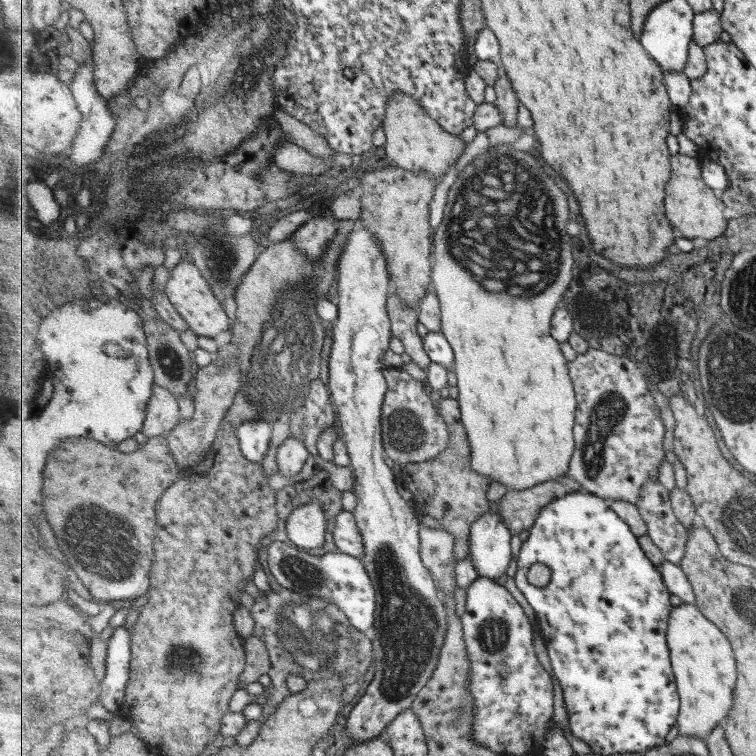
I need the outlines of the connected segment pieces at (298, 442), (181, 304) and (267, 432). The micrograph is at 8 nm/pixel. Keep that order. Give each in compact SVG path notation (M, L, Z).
M291 433L280 444L276 452L279 474L285 478L299 474L309 458L306 442Z
M181 260L170 272L169 280L164 284L164 290L168 294L170 301L178 309L179 314L186 319L192 332L197 336L207 336L215 338L217 334L232 330L232 320L230 314L225 312L223 303L218 299L217 294L210 287L210 283L199 271L199 266L189 260Z
M255 417L245 421L236 430L243 456L249 462L259 464L265 458L269 450L269 442L271 442L271 430L273 430L271 425L272 423Z

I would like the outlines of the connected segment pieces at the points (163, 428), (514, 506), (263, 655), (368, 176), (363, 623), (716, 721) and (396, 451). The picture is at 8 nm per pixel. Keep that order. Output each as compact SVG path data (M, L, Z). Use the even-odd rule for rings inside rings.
M155 383L154 393L151 395L146 421L141 432L147 437L165 436L182 419L183 416L177 396L168 388Z
M569 475L558 481L543 482L523 491L508 491L501 500L496 502L491 510L501 513L511 534L517 536L521 530L528 531L539 518L542 508L567 494L581 491L581 484L575 482Z
M251 636L249 639L244 639L248 642L247 645L247 668L242 674L242 685L240 688L244 689L259 682L259 678L263 674L267 674L271 670L272 660L270 659L270 651L268 647L257 636Z
M388 162L387 167L365 173L361 186L361 217L357 222L369 227L385 251L391 284L406 305L417 307L432 287L434 231L429 222L429 206L435 196L437 178L425 171L411 172Z
M275 541L267 546L267 562L276 580L285 588L293 590L293 593L299 592L309 600L315 598L331 601L360 631L374 626L378 610L377 587L361 559L339 550L321 556L311 556L307 552L291 548L285 542Z
M683 603L671 611L668 642L672 666L678 682L678 691L682 699L677 724L680 734L691 735L706 741L719 725L725 724L725 720L729 718L730 712L734 708L734 702L737 700L735 690L737 690L738 672L735 654L733 654L734 647L720 626L711 622L711 619L708 619L696 605L689 603Z
M387 368L385 375L388 382L388 391L382 408L382 435L386 455L393 460L394 474L403 477L403 470L410 463L426 462L439 457L450 446L451 433L447 421L431 402L428 386L423 385L419 380L415 380L409 372L401 368Z

